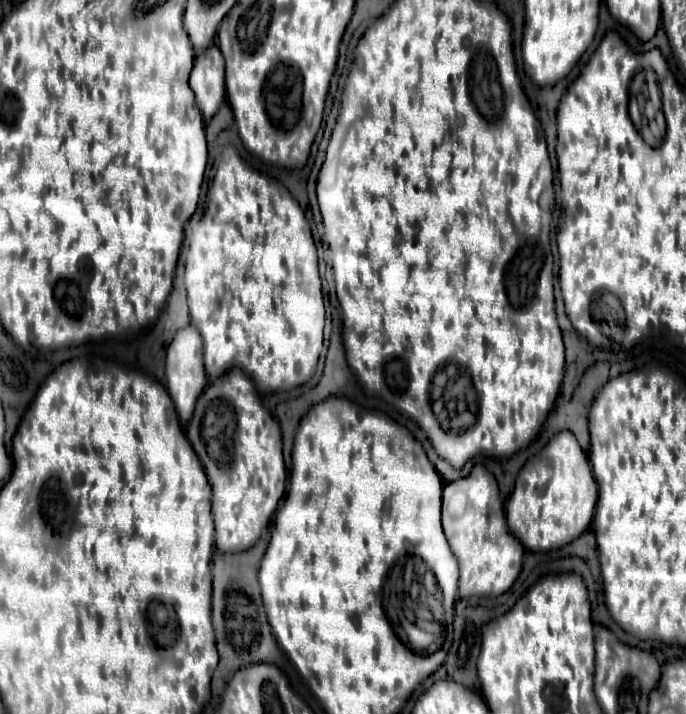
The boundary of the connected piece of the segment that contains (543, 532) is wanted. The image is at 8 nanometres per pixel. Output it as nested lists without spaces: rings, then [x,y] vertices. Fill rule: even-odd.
[[[559,431],[539,451],[535,461],[519,471],[515,489],[507,501],[509,529],[531,551],[557,549],[579,537],[591,525],[595,503],[597,483],[589,457],[571,431]]]

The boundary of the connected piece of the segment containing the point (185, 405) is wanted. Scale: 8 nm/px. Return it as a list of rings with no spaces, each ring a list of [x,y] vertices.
[[[193,325],[183,327],[181,331],[177,331],[177,335],[173,337],[169,349],[167,349],[167,361],[165,361],[165,379],[167,379],[167,391],[177,407],[179,419],[183,423],[189,421],[189,417],[193,415],[193,405],[201,393],[201,389],[205,389],[207,385],[207,375],[205,375],[205,367],[203,367],[203,349],[201,349],[201,335],[197,333],[197,329],[193,329]]]

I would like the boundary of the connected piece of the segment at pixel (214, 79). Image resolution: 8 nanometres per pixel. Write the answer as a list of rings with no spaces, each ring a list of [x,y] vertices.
[[[215,43],[195,55],[189,85],[195,91],[197,105],[201,105],[201,113],[205,113],[205,121],[209,121],[225,101],[225,59]]]

